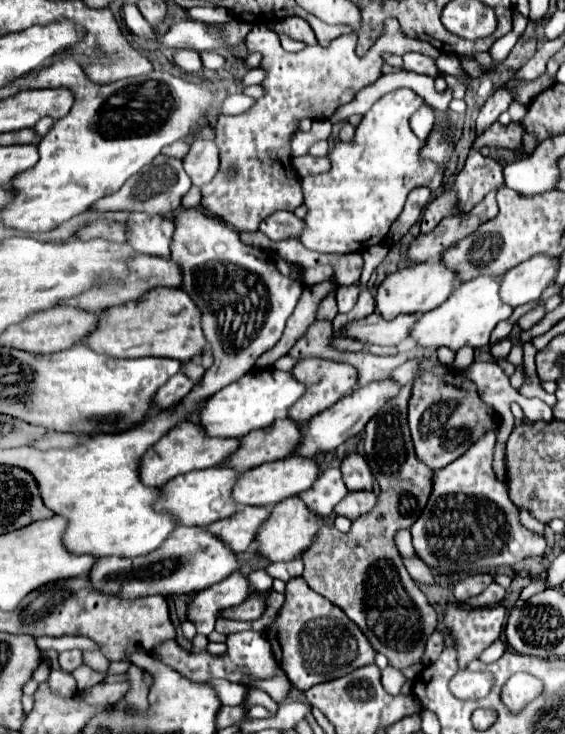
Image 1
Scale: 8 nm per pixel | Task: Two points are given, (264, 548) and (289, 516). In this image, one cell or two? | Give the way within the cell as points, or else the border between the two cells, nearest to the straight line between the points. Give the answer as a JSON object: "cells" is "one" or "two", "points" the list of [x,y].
{"cells":"one","points":[[280,532]]}

